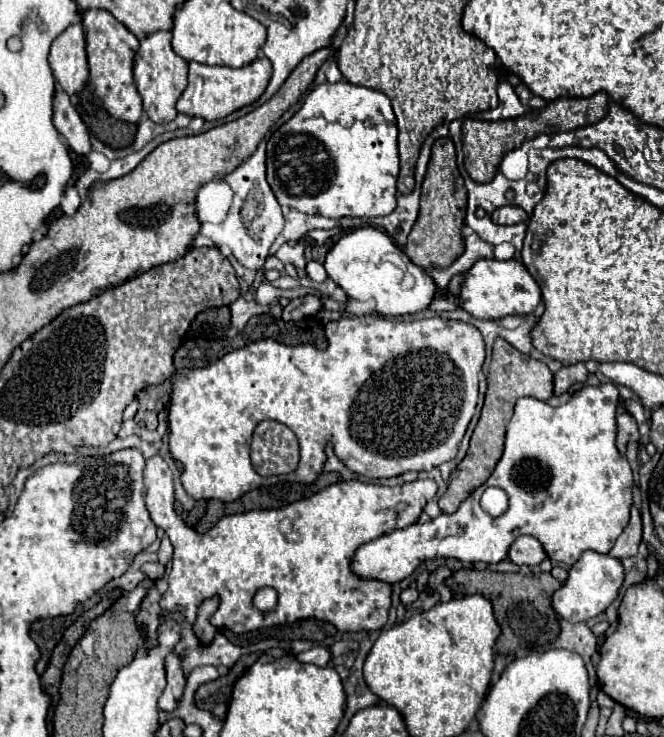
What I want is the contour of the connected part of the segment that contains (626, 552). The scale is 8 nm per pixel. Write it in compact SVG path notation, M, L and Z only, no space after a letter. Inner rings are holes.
M632 506L632 518L630 518L628 526L624 528L624 532L618 536L614 548L610 550L610 556L614 556L614 558L636 556L640 542L642 542L642 518L640 518L640 510L636 506Z

